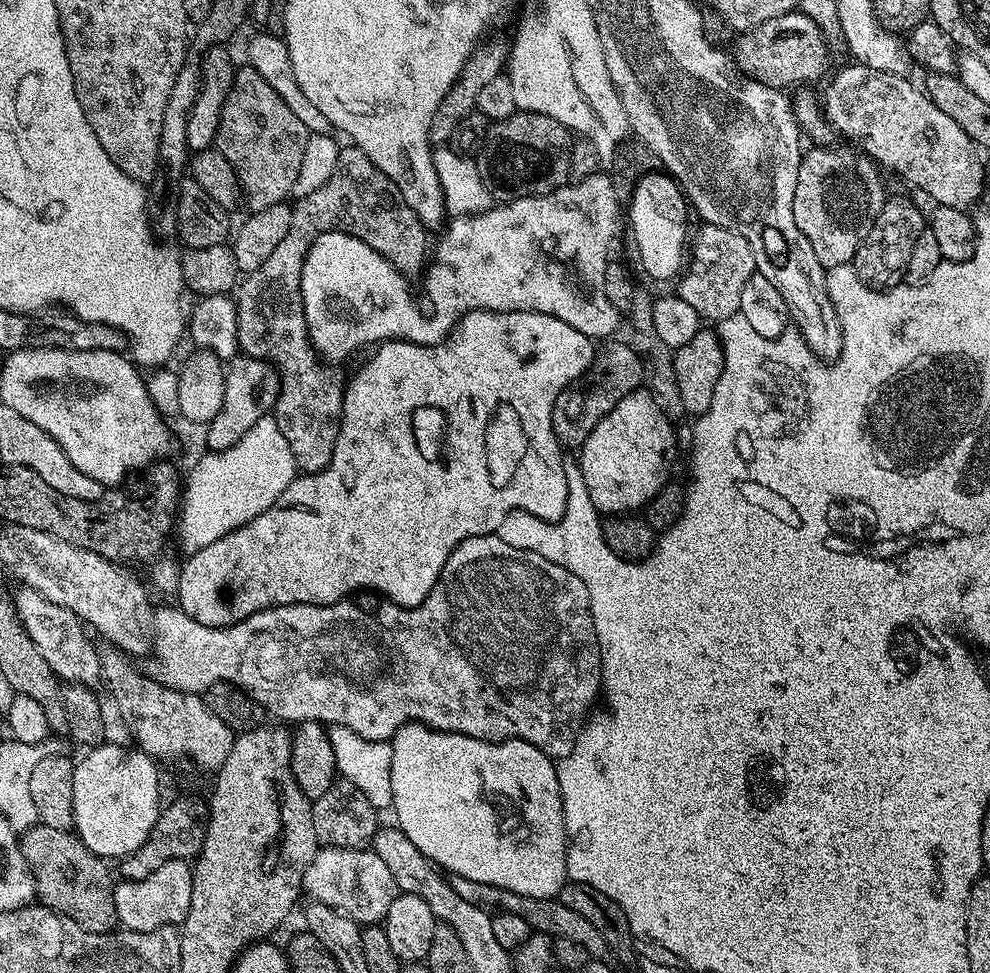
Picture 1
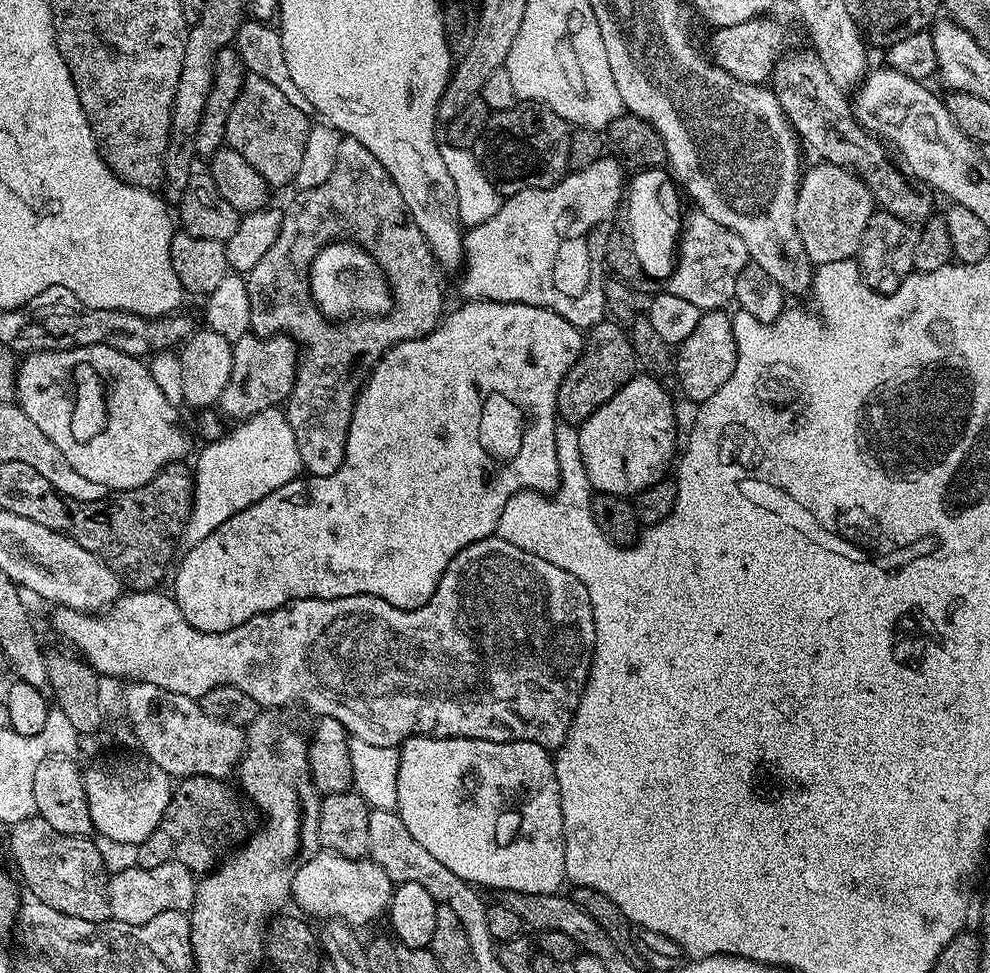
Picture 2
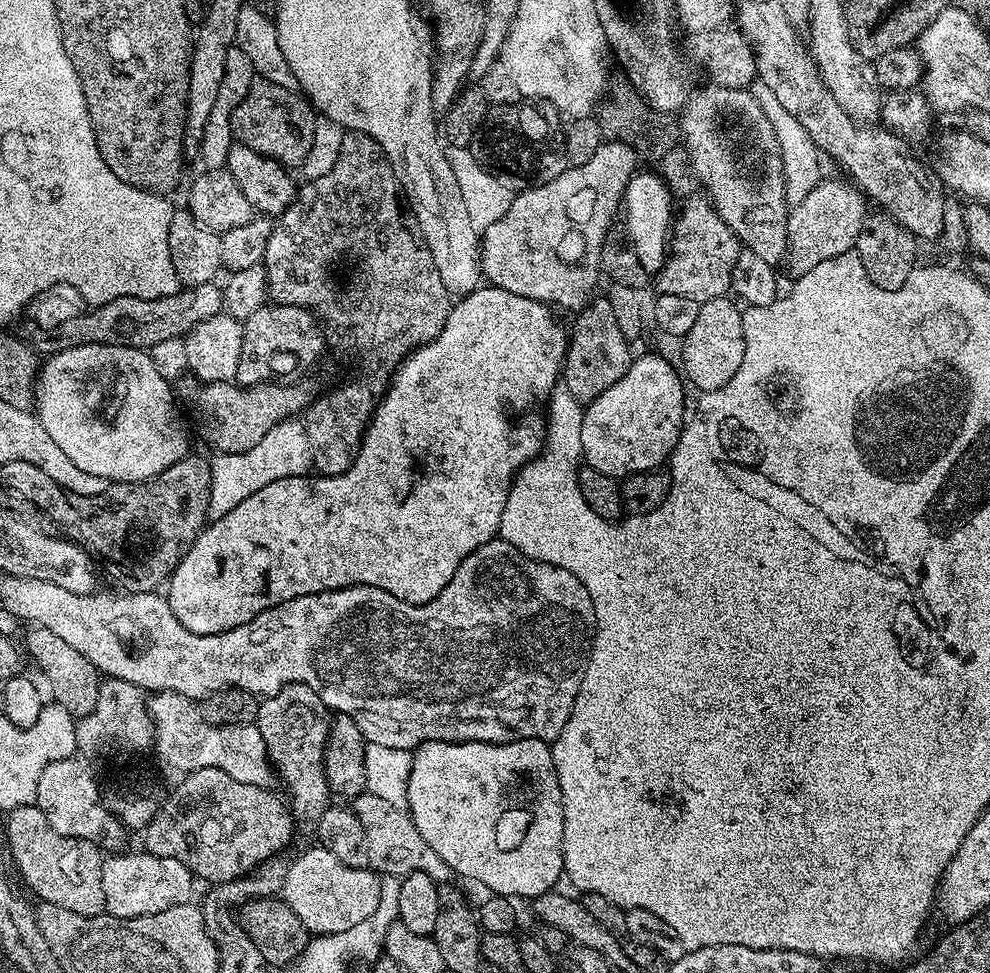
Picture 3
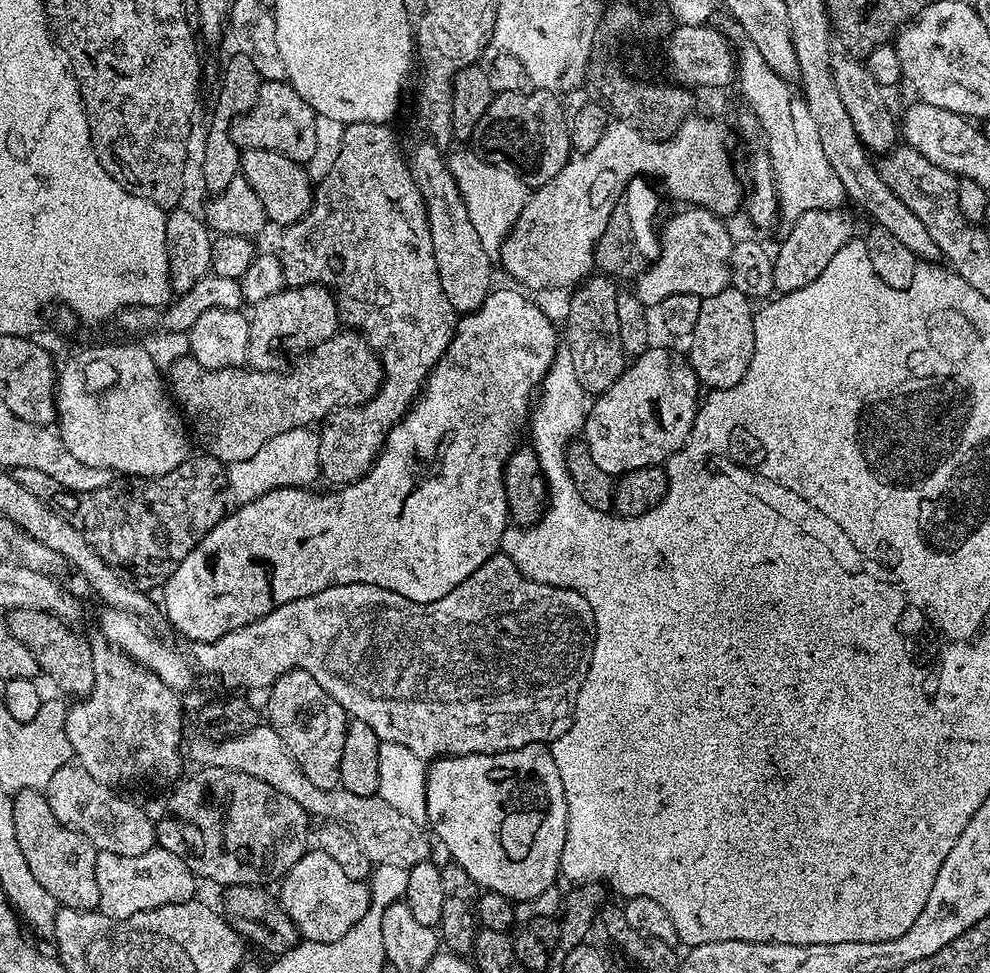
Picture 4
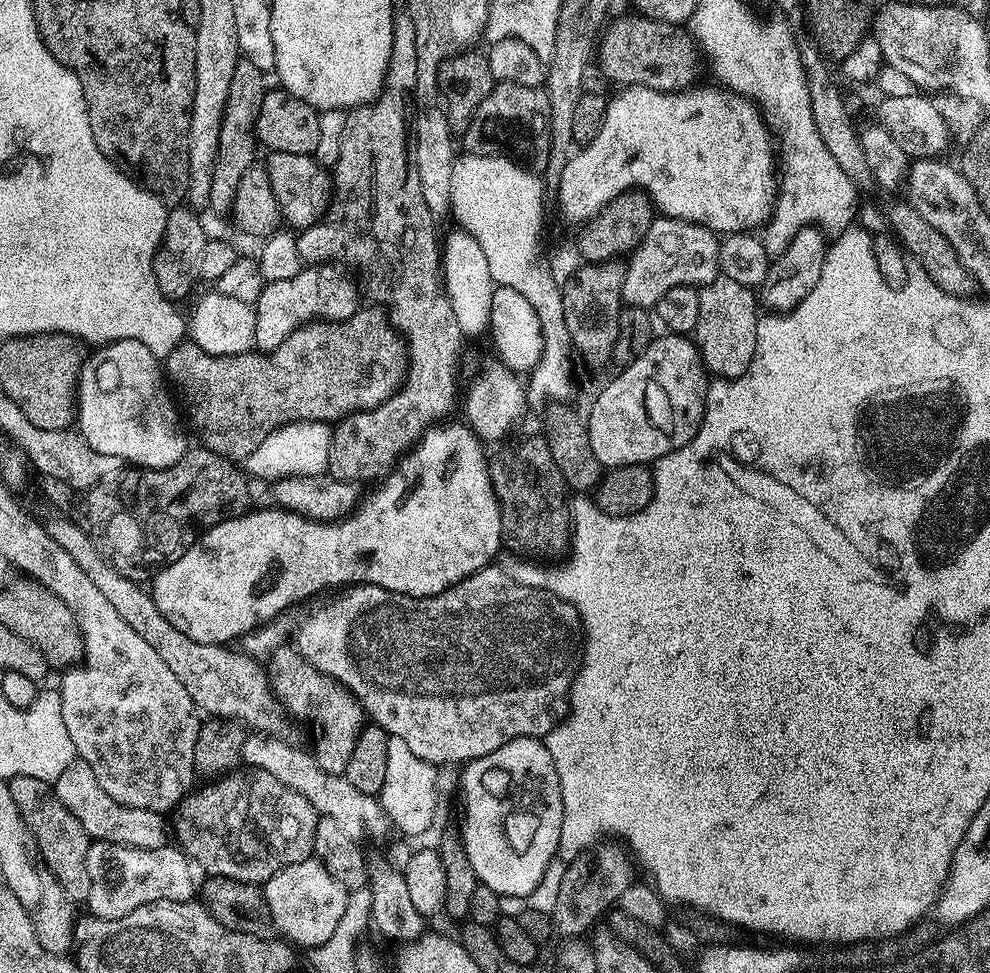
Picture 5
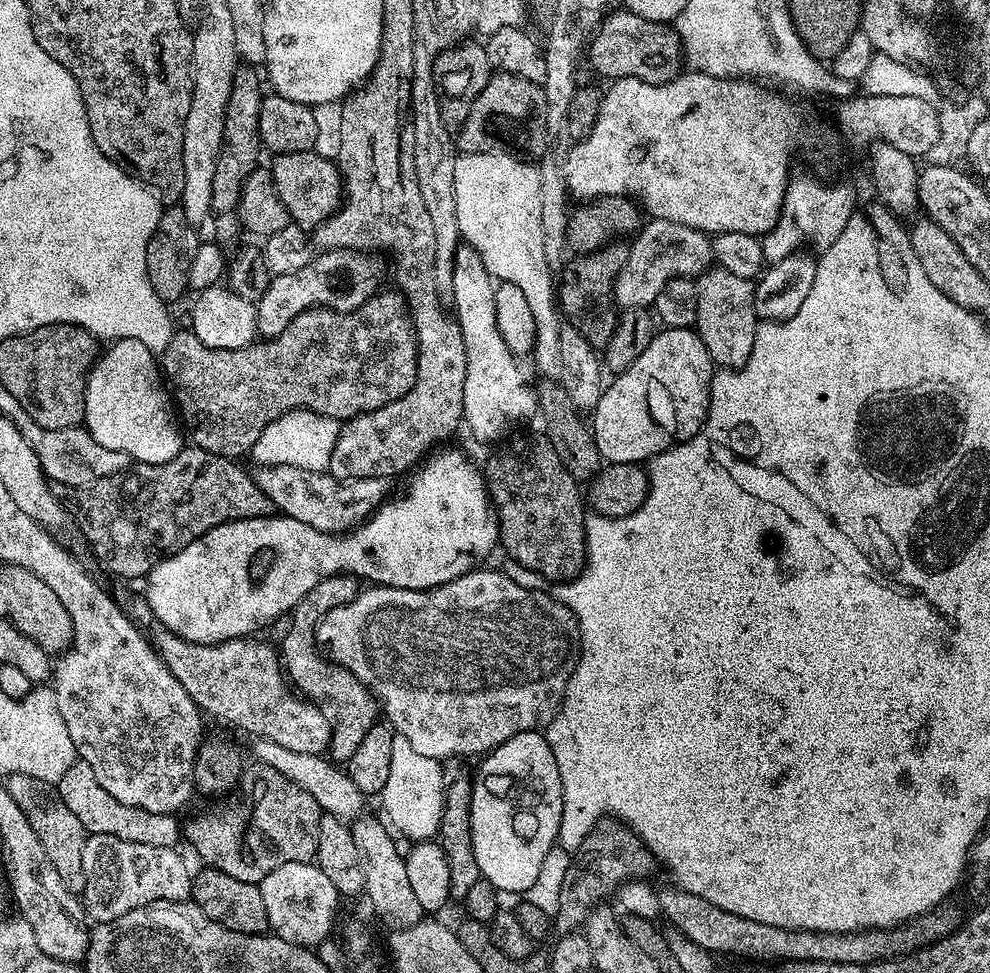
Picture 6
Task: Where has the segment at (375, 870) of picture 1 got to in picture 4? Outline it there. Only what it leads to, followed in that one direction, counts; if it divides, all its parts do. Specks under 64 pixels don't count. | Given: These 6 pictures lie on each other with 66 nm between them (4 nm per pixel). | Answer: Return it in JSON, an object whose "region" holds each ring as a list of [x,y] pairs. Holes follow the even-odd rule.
{"region":[[[309,850],[279,881],[278,899],[290,922],[301,937],[314,942],[338,942],[346,930],[368,909],[368,886],[365,881],[346,878],[342,866],[330,854]]]}

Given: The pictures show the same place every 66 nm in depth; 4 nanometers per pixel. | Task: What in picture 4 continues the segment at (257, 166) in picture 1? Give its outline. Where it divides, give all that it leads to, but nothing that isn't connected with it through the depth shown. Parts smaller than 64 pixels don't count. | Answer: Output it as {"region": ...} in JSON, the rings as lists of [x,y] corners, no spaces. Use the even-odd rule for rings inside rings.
{"region":[[[287,79],[266,80],[260,85],[254,106],[250,106],[250,110],[246,110],[232,123],[232,141],[241,150],[257,148],[286,154],[286,158],[304,166],[314,154],[316,117],[314,109],[304,101],[302,94],[298,94],[298,90],[292,88]]]}

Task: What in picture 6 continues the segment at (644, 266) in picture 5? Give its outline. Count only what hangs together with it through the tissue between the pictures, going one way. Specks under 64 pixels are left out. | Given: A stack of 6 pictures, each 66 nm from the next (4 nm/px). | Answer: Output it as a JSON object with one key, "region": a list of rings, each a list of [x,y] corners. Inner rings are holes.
{"region":[[[649,219],[647,223],[635,233],[628,250],[628,261],[616,279],[614,286],[614,300],[621,309],[630,308],[651,309],[656,303],[658,294],[666,286],[666,282],[677,278],[695,278],[713,267],[712,242],[707,232],[700,232],[690,226],[682,226],[682,222],[670,222],[669,220]]]}

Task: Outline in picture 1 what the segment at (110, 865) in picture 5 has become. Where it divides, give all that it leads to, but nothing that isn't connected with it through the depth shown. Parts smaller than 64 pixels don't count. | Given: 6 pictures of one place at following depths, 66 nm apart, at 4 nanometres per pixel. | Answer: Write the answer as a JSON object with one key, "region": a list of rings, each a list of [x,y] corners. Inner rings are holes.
{"region":[[[167,860],[150,878],[141,880],[121,879],[113,887],[116,919],[127,931],[149,932],[183,924],[190,910],[192,868],[183,860]]]}

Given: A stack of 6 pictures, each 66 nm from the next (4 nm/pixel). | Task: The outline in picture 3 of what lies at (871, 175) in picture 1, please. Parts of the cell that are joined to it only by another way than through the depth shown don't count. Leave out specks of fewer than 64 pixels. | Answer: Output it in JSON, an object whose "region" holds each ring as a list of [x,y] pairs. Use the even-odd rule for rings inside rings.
{"region":[[[821,179],[820,184],[814,186],[814,190],[810,190],[802,202],[791,205],[788,213],[786,264],[793,268],[796,276],[814,270],[814,266],[818,266],[818,262],[826,262],[826,258],[838,258],[838,254],[855,249],[866,215],[866,196],[859,187],[844,180]]]}

